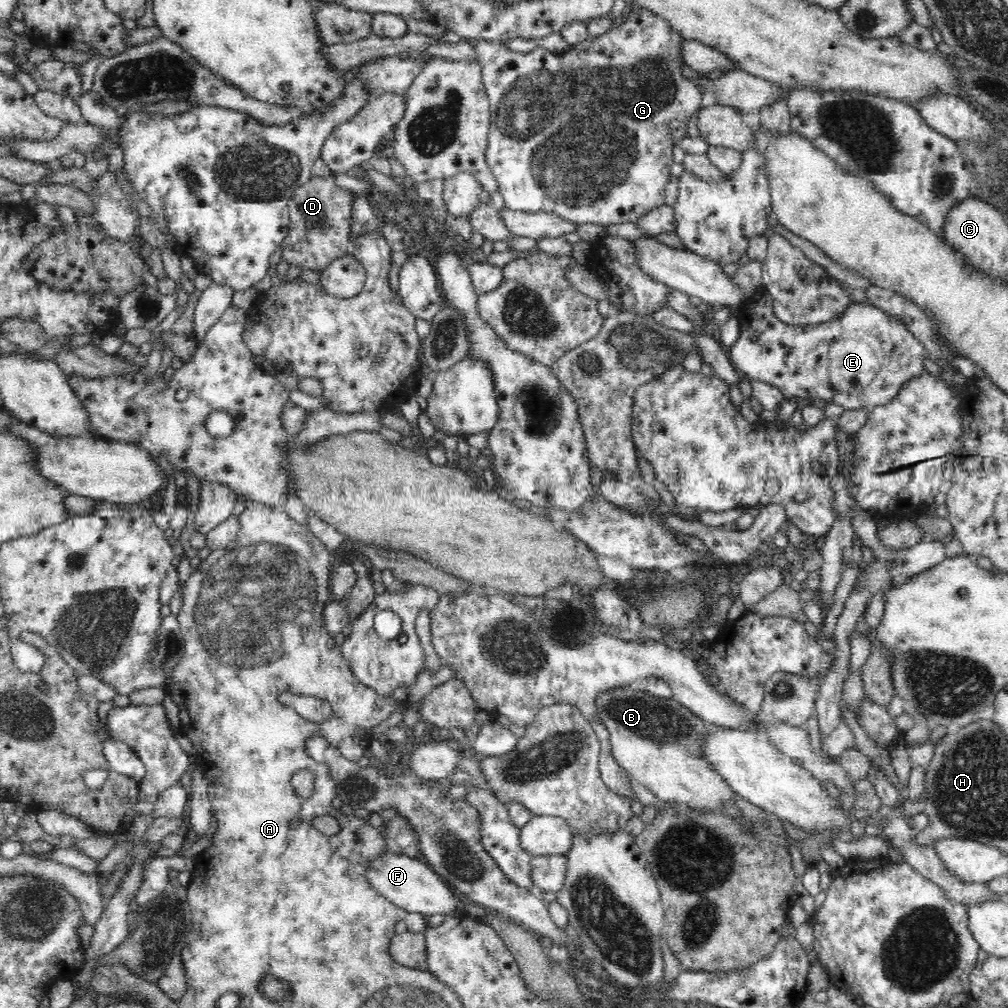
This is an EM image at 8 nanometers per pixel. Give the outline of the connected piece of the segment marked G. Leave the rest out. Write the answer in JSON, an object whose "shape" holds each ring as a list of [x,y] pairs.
{"shape":[[[632,9],[628,19],[617,28],[610,29],[597,39],[586,39],[581,43],[571,45],[570,50],[561,53],[552,53],[544,48],[535,47],[528,53],[513,52],[504,45],[504,42],[488,42],[476,40],[473,47],[478,53],[477,61],[481,66],[483,85],[490,102],[490,127],[488,147],[485,151],[486,163],[489,165],[496,188],[502,195],[504,206],[521,212],[546,212],[562,218],[575,227],[583,224],[600,225],[603,228],[610,224],[636,223],[650,210],[665,204],[664,188],[670,180],[673,143],[683,127],[692,116],[697,116],[702,104],[707,98],[688,77],[682,75],[682,59],[680,59],[680,42],[682,36],[674,31],[660,16],[652,15],[646,9]]]}

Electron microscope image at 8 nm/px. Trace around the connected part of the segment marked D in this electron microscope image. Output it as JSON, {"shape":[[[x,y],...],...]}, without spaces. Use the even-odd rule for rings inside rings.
{"shape":[[[312,175],[312,178],[306,183],[303,184],[302,187],[296,188],[294,190],[294,194],[292,194],[292,198],[290,198],[290,202],[288,202],[288,213],[290,218],[289,223],[289,232],[284,242],[281,244],[281,256],[282,260],[288,263],[288,266],[298,266],[299,268],[304,267],[314,271],[320,271],[322,268],[326,268],[328,264],[330,264],[333,260],[345,257],[348,255],[348,244],[350,244],[350,233],[351,233],[351,210],[350,206],[352,206],[352,198],[354,198],[356,194],[347,189],[342,189],[334,184],[334,178],[330,177],[322,177],[318,175]]]}

